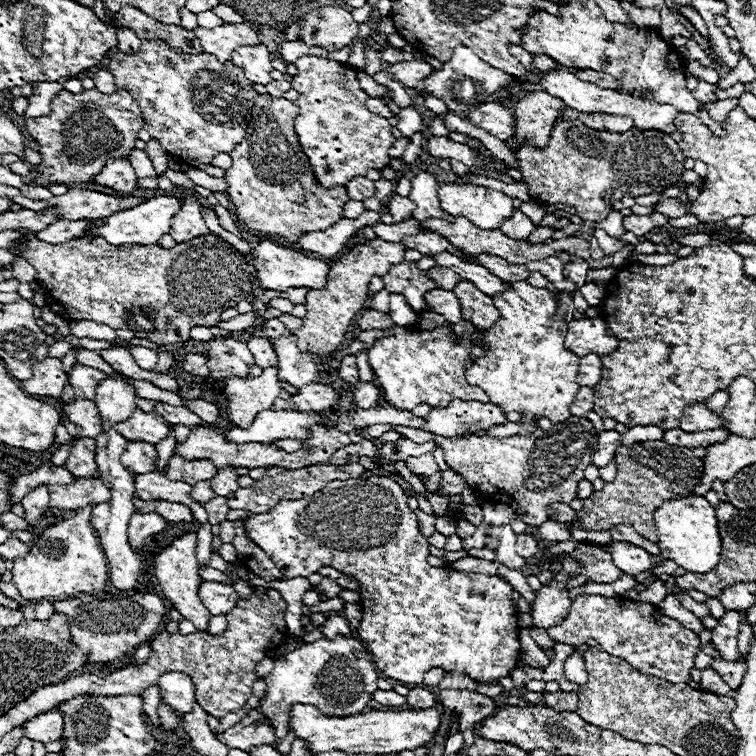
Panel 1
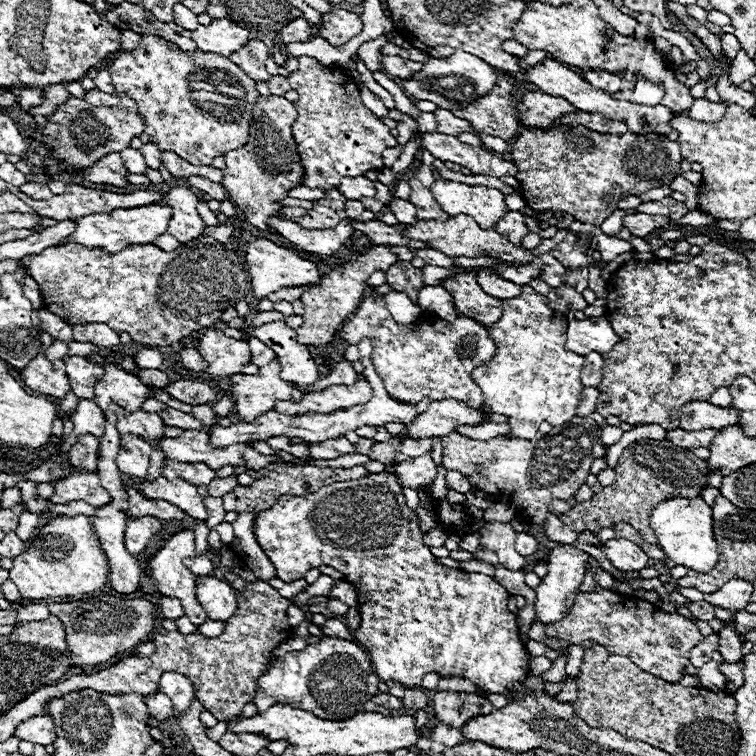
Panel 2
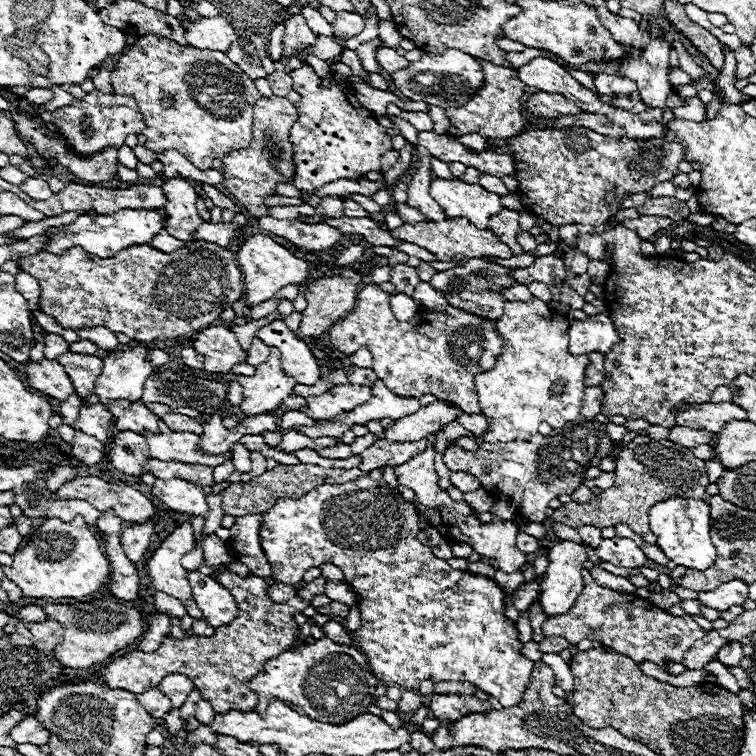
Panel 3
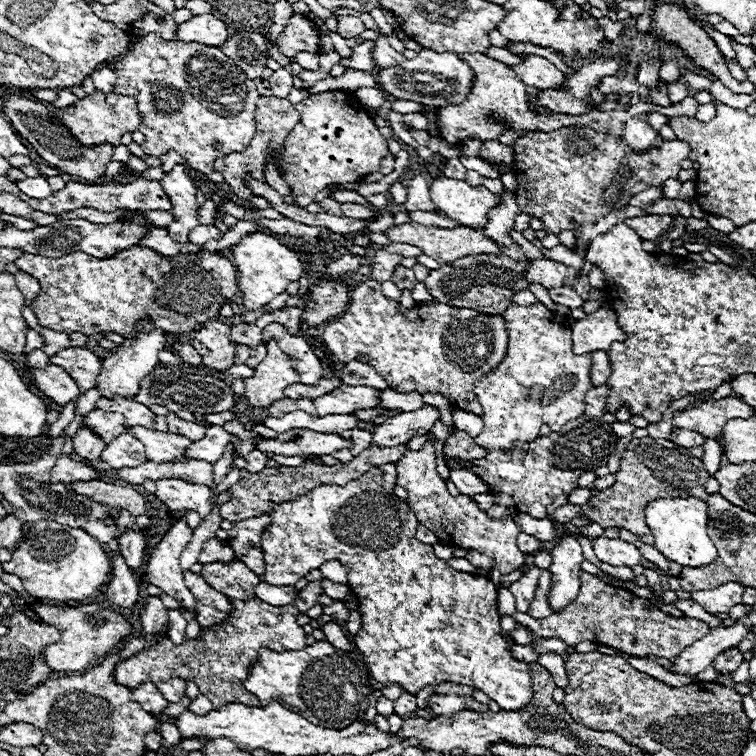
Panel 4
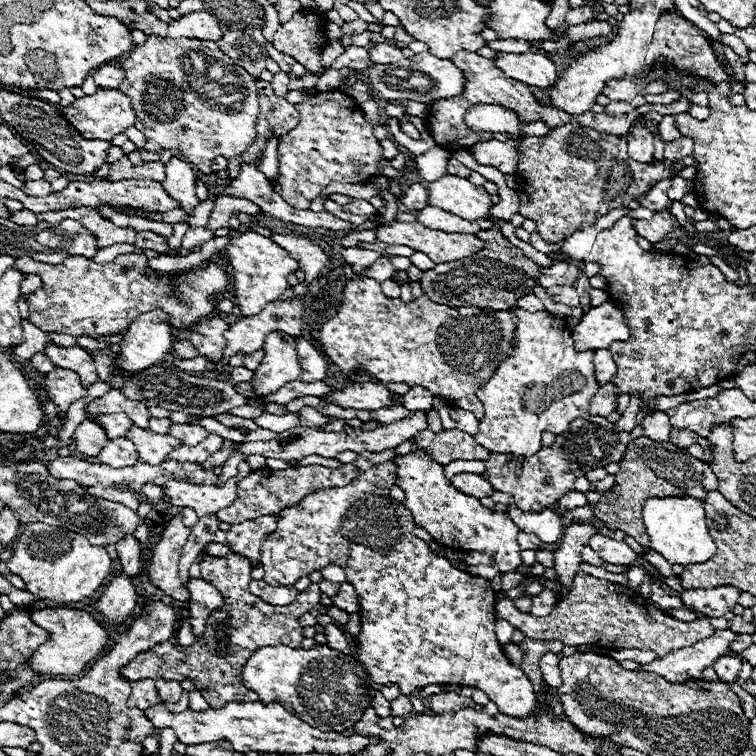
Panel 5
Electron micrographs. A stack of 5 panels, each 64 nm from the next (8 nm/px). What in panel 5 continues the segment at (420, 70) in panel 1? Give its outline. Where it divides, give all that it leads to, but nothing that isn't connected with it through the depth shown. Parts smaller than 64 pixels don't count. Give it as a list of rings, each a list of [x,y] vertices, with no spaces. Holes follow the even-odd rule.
[[[380,42],[380,44],[374,44],[368,48],[368,54],[370,54],[370,60],[374,64],[394,64],[396,60],[404,60],[402,56],[402,50],[400,48],[394,48],[386,42]]]

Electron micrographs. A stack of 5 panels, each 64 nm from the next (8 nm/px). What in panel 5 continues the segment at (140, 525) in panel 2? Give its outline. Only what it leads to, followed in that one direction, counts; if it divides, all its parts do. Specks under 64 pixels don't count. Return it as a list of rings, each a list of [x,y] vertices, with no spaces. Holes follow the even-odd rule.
[[[130,534],[124,536],[118,544],[116,544],[116,552],[118,552],[118,560],[122,564],[122,570],[128,576],[138,576],[140,574],[140,542]]]

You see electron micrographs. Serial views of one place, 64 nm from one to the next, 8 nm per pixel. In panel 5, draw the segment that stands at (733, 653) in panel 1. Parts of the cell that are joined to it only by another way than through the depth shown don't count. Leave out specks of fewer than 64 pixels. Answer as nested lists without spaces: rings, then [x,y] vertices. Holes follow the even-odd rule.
[[[730,652],[730,654],[720,656],[720,660],[716,660],[714,668],[716,668],[718,678],[730,684],[730,682],[736,680],[736,676],[738,676],[738,672],[740,672],[740,668],[742,668],[742,660],[740,660],[736,654]]]

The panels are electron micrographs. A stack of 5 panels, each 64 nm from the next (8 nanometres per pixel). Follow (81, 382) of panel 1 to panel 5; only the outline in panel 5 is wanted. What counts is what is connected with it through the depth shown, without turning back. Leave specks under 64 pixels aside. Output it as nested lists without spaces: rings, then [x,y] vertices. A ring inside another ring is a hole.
[[[48,344],[44,352],[52,360],[54,366],[68,368],[68,370],[76,372],[84,386],[90,386],[98,380],[98,374],[96,374],[96,368],[94,368],[94,358],[84,348],[80,348],[80,346],[62,348],[62,346],[56,346],[56,344]]]

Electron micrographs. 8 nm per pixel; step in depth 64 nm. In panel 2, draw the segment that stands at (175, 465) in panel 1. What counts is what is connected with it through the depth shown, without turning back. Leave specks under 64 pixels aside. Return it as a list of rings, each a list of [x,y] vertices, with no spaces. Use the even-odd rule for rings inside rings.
[[[166,460],[162,476],[166,476],[168,480],[182,478],[182,480],[188,480],[190,484],[200,486],[200,484],[210,484],[214,480],[216,472],[206,464],[188,464],[188,462]]]

